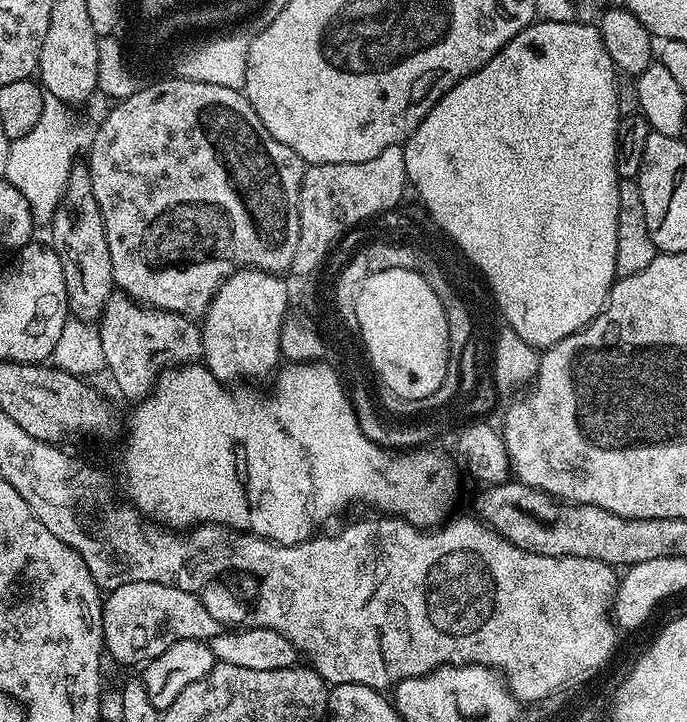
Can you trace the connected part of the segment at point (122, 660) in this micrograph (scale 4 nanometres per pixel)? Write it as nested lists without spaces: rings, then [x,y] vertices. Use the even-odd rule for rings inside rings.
[[[154,581],[126,582],[103,597],[104,646],[107,655],[120,664],[143,665],[158,658],[174,642],[183,640],[209,641],[222,630],[217,617],[200,602],[194,593]]]

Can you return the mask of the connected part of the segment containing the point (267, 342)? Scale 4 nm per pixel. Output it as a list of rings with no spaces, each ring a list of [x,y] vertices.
[[[241,268],[226,278],[202,317],[200,337],[204,347],[204,367],[225,382],[256,382],[252,380],[259,376],[271,377],[282,360],[280,331],[284,317],[290,311],[288,298],[290,299],[289,281],[284,281],[275,272]]]

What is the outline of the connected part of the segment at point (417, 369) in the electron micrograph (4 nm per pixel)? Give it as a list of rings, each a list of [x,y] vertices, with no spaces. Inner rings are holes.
[[[405,268],[382,270],[378,274],[366,276],[357,294],[358,308],[354,324],[358,329],[359,343],[364,343],[368,360],[377,372],[379,383],[388,380],[384,388],[404,400],[427,401],[430,394],[438,390],[440,379],[446,378],[448,365],[448,318],[438,294],[434,294],[426,278]]]

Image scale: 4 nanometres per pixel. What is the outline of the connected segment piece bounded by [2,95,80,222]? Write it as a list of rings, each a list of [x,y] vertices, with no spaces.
[[[45,95],[42,106],[42,118],[38,118],[38,126],[30,130],[30,134],[22,134],[22,138],[12,141],[10,159],[6,162],[3,179],[14,187],[30,202],[33,221],[51,221],[61,207],[64,191],[72,173],[76,160],[76,139],[80,132],[72,121],[69,105],[58,98]]]

